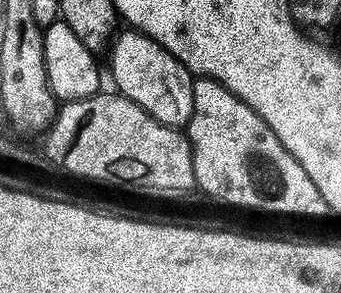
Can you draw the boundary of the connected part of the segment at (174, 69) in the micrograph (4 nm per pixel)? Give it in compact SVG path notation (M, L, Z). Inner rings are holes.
M121 31L111 45L112 76L117 84L115 87L123 95L129 96L138 106L142 106L158 122L168 124L172 128L187 125L188 119L192 117L194 102L192 73L185 64L178 62L176 56L170 55L158 41L152 40L142 32L127 31L124 33Z

